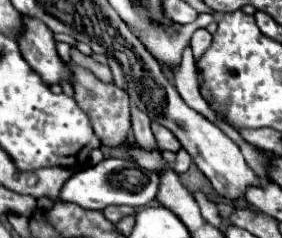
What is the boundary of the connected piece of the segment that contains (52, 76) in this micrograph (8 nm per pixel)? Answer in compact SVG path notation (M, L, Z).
M24 16L24 34L20 36L18 46L24 60L40 74L46 86L62 84L64 80L72 82L72 68L58 56L54 34L48 32L46 24Z

